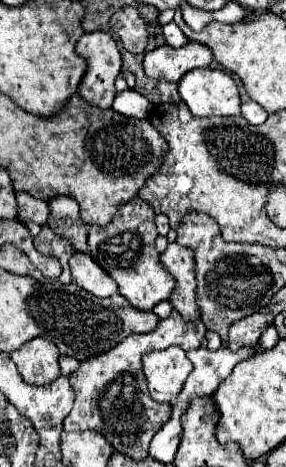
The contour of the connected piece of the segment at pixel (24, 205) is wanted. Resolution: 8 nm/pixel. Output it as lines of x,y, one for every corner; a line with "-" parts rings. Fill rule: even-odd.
18,193
18,219
28,219
38,225
44,225
48,219
48,203
42,199
36,199
28,193

